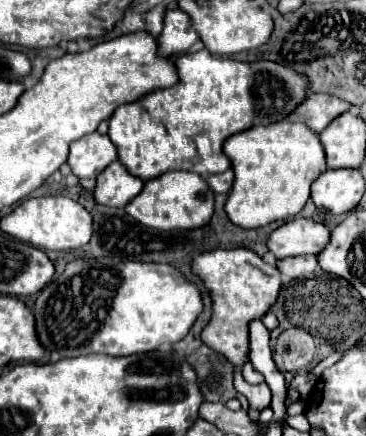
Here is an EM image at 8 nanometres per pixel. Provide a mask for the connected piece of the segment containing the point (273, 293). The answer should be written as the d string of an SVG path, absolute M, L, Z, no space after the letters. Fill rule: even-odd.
M233 248L211 250L195 256L191 262L191 272L203 280L213 302L211 320L201 332L201 342L223 354L231 364L245 364L249 358L247 324L253 318L261 318L271 308L271 304L275 304L281 288L281 276L277 268L265 264L255 252L247 248Z

